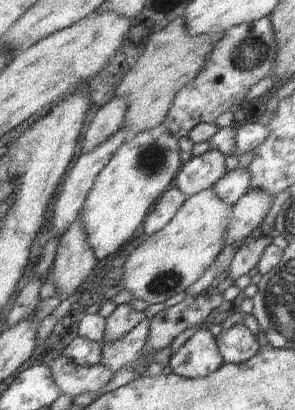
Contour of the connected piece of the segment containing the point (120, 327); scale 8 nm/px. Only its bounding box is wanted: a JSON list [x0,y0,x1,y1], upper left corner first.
[105,303,159,341]

